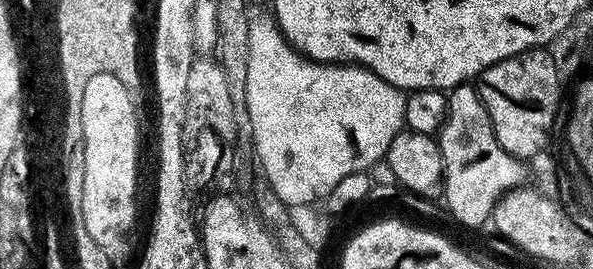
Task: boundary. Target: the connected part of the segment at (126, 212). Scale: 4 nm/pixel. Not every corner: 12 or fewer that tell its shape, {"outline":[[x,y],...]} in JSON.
{"outline":[[110,73],[82,89],[82,212],[111,245],[136,215],[137,100]]}

